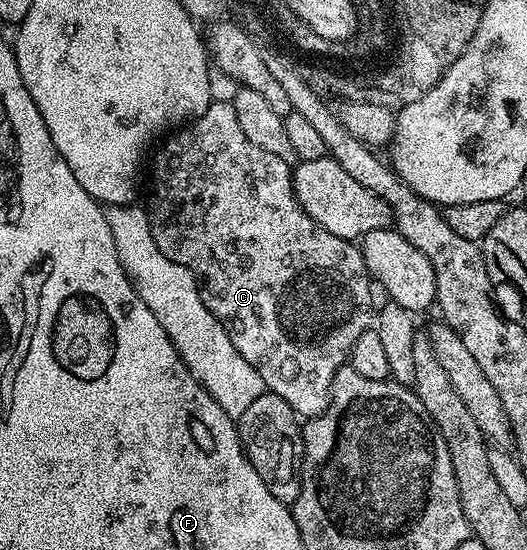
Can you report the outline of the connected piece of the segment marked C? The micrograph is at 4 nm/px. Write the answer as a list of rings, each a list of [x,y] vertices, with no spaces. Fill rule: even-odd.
[[[212,100],[211,106],[201,116],[194,118],[193,123],[186,127],[172,132],[162,145],[163,150],[156,155],[155,166],[151,169],[152,197],[151,205],[149,204],[151,230],[153,239],[157,239],[157,247],[161,247],[161,251],[173,265],[185,267],[187,272],[195,276],[204,310],[219,322],[233,347],[241,351],[241,359],[245,359],[251,365],[251,369],[257,371],[260,382],[270,392],[281,395],[281,399],[285,399],[285,403],[293,407],[299,418],[310,419],[321,415],[331,402],[331,384],[337,371],[341,366],[348,364],[351,349],[357,343],[357,339],[361,339],[365,330],[372,328],[373,325],[373,310],[369,299],[371,278],[367,276],[362,248],[354,241],[346,241],[332,235],[325,231],[325,227],[309,219],[309,215],[295,198],[295,188],[291,182],[292,166],[285,159],[273,155],[273,151],[261,151],[257,143],[249,143],[245,131],[241,131],[241,122],[237,120],[237,111],[230,100]]]

